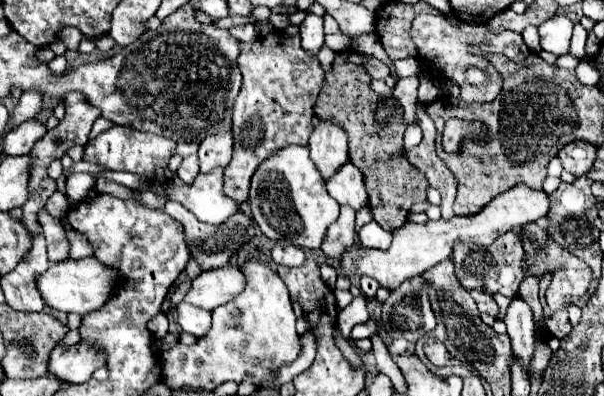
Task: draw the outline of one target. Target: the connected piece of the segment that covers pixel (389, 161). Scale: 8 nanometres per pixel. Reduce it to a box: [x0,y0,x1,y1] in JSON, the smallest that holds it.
[315,51,429,231]

